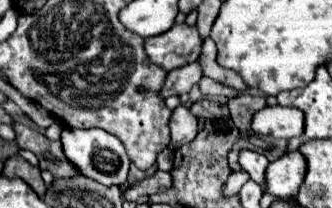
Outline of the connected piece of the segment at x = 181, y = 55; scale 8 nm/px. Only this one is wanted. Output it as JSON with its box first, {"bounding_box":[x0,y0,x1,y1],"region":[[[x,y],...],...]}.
{"bounding_box":[145,23,203,71],"region":[[[187,23],[173,25],[169,31],[145,39],[149,59],[167,71],[195,61],[201,55],[201,45],[203,39],[197,27],[189,27]]]}

